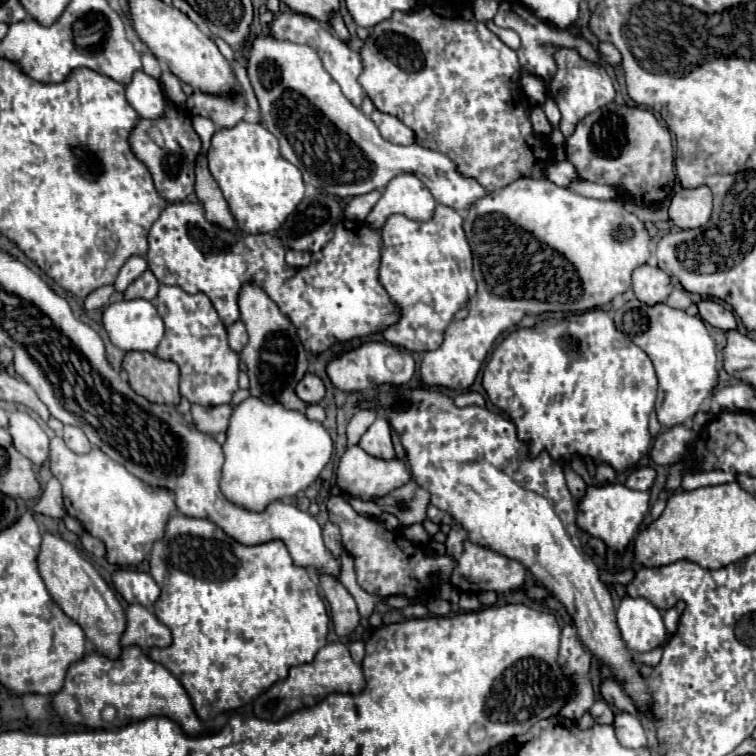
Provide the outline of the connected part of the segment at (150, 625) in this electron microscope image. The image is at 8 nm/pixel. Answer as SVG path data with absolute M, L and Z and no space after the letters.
M128 606L126 632L120 640L122 646L140 646L142 650L166 648L172 644L170 630L144 606Z

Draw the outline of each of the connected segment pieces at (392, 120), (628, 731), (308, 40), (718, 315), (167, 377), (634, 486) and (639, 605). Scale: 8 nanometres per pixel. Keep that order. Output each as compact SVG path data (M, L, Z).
M374 110L370 118L376 124L376 128L380 130L380 134L384 134L384 138L388 142L396 142L396 144L416 144L414 130L408 128L406 124L402 124L396 116L390 116L390 114L384 114L384 112Z
M620 712L620 714L616 714L612 726L614 726L616 738L620 740L622 746L628 746L628 748L646 746L646 734L640 724L640 718L626 714L626 712Z
M286 12L286 14L280 14L272 28L270 28L270 34L274 38L280 38L280 40L290 40L290 42L296 42L296 44L308 44L312 46L314 50L318 50L320 58L322 58L322 64L326 68L326 72L340 84L342 88L342 94L354 104L354 106L360 106L362 100L364 100L364 90L362 86L358 84L358 76L362 72L362 60L360 60L360 54L350 50L342 40L338 40L336 36L332 36L326 26L306 14L296 14L296 12Z
M702 300L698 302L698 310L700 310L700 316L702 320L706 320L708 324L728 332L728 330L736 330L736 316L726 310L724 306L712 302L712 300Z
M126 352L122 368L128 372L130 386L136 394L156 404L176 406L178 392L178 366L156 358L152 352Z
M642 466L628 474L626 486L630 490L648 490L654 484L654 480L656 480L656 470L652 466Z
M622 598L618 626L632 652L650 652L662 646L668 638L662 614L646 598Z

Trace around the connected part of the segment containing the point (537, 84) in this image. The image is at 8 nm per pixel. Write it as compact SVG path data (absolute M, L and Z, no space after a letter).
M532 74L524 76L522 78L522 90L530 100L536 100L536 104L544 104L544 100L546 100L546 84L540 78L536 78Z

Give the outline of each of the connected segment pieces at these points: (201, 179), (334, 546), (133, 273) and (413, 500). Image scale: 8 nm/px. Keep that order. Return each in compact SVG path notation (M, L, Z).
M198 156L198 164L196 164L196 196L206 210L208 222L212 222L224 230L236 230L236 220L230 212L230 206L228 206L226 198L222 196L216 180L208 172L206 158L202 158L202 156Z
M326 522L326 526L324 526L324 544L326 544L326 548L336 556L336 558L340 558L342 556L342 542L340 542L340 530L338 530L338 526L334 526L332 522Z
M132 256L132 258L128 258L128 262L126 262L126 264L120 268L120 272L118 272L118 278L116 278L116 282L114 282L114 288L120 290L120 292L124 292L124 290L128 288L128 284L130 284L132 280L136 280L146 268L148 268L148 266L146 266L146 260L144 260L142 256Z
M410 480L402 488L390 492L388 496L384 496L380 500L376 500L376 504L382 510L398 516L398 520L404 526L410 526L414 522L424 522L426 520L430 494L424 488L420 488L414 480Z

